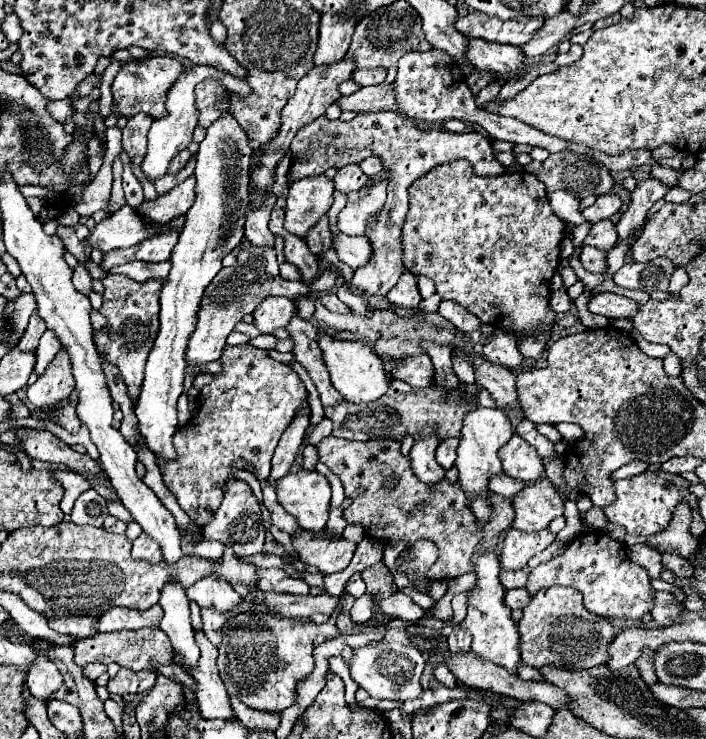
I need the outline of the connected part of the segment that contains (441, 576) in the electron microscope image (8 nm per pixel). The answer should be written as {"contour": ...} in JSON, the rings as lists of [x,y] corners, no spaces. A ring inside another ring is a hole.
{"contour":[[[327,436],[317,448],[319,460],[343,482],[343,516],[347,522],[359,522],[367,536],[381,542],[405,540],[413,544],[417,538],[433,540],[439,548],[439,558],[429,572],[431,580],[451,580],[473,570],[469,556],[473,548],[477,548],[477,524],[473,524],[473,516],[469,516],[469,508],[465,508],[465,494],[459,482],[449,484],[441,480],[435,486],[419,482],[409,466],[409,458],[401,454],[401,444],[395,440],[355,442]],[[359,488],[365,490],[361,496],[357,492]],[[421,502],[425,502],[423,510],[417,508]]]}

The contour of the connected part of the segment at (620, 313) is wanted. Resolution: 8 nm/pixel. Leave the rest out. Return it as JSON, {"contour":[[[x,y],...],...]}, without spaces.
{"contour":[[[601,292],[589,302],[589,310],[609,320],[611,318],[633,318],[639,312],[639,304],[627,296],[619,296],[613,292]]]}

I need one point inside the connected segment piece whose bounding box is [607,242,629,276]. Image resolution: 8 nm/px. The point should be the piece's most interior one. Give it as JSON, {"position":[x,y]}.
{"position":[616,257]}

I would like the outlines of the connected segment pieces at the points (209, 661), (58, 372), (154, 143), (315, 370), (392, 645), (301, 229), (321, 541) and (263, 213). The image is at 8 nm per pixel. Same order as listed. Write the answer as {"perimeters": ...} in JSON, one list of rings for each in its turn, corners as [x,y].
{"perimeters":[[[[195,632],[197,646],[201,650],[201,658],[197,668],[191,672],[191,676],[197,682],[195,696],[199,702],[201,716],[205,720],[209,718],[221,718],[221,720],[235,720],[235,712],[231,708],[229,696],[225,692],[225,686],[219,678],[217,670],[217,648],[209,644],[207,636],[203,632]]],[[[65,352],[57,354],[57,360],[53,360],[53,368],[45,376],[41,376],[35,384],[27,386],[27,398],[35,408],[39,410],[51,410],[59,402],[67,400],[73,392],[73,374],[69,372],[69,358]]],[[[193,66],[191,70],[185,70],[185,72],[181,74],[181,80],[177,80],[177,84],[173,84],[173,88],[169,90],[169,96],[167,96],[169,116],[165,116],[165,118],[161,118],[161,120],[155,120],[155,122],[153,122],[153,126],[151,126],[151,130],[149,130],[147,154],[145,154],[143,164],[141,164],[143,176],[145,176],[149,182],[155,182],[155,180],[157,180],[157,178],[161,178],[163,174],[167,174],[169,162],[171,162],[171,160],[173,160],[173,158],[175,158],[175,156],[177,156],[183,148],[187,148],[187,146],[191,144],[191,134],[193,134],[193,130],[195,130],[195,126],[197,126],[197,108],[195,108],[195,96],[193,96],[193,88],[195,88],[195,84],[199,84],[199,82],[203,82],[203,80],[207,80],[207,78],[215,78],[215,80],[219,80],[221,85],[233,92],[233,86],[225,86],[225,84],[223,84],[225,74],[227,73],[218,71],[211,66]]],[[[293,318],[289,322],[287,332],[291,334],[291,338],[295,340],[295,348],[293,348],[293,356],[307,368],[311,380],[315,382],[321,402],[325,408],[335,406],[339,402],[343,402],[341,392],[337,392],[329,380],[329,372],[325,368],[325,360],[319,348],[319,340],[317,340],[317,328],[311,322],[305,322],[301,318]]],[[[383,642],[379,646],[363,646],[353,650],[353,660],[351,660],[351,678],[369,692],[373,698],[381,700],[411,700],[417,698],[423,688],[419,684],[419,678],[425,668],[425,656],[417,648],[401,646],[397,642]]],[[[323,174],[295,180],[287,192],[285,230],[305,238],[307,232],[327,214],[331,204],[333,180]]],[[[299,528],[291,536],[291,544],[305,564],[317,566],[323,574],[341,572],[349,566],[351,556],[357,548],[355,542],[345,540],[343,536],[323,536],[323,534],[301,538],[301,532],[305,532],[305,528]]],[[[271,196],[269,200],[261,200],[261,204],[257,204],[257,208],[251,208],[247,212],[247,222],[245,222],[245,238],[251,242],[251,244],[257,244],[257,246],[265,246],[265,248],[273,248],[273,242],[275,242],[275,236],[273,232],[269,230],[269,214],[271,214],[271,208],[273,208],[273,202],[275,202],[275,196]]]]}

